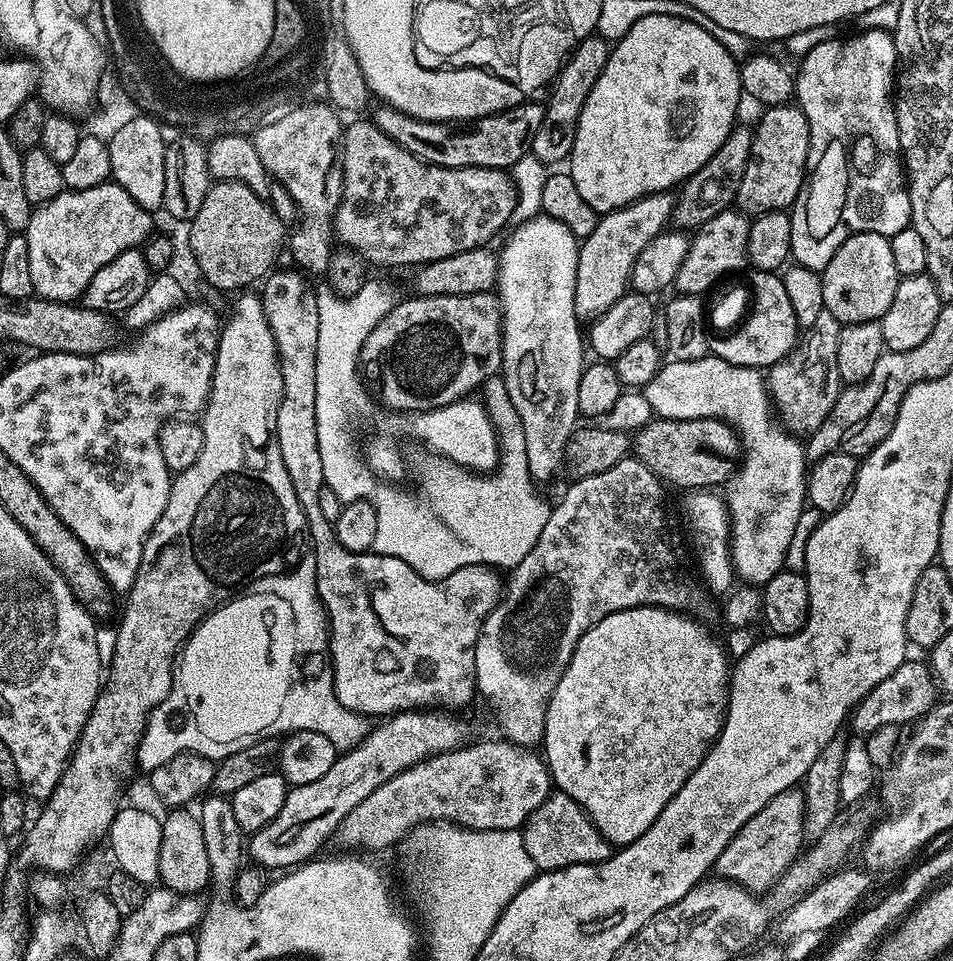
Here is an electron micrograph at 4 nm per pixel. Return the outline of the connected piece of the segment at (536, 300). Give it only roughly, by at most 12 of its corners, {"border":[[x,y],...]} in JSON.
{"border":[[529,216],[498,252],[502,375],[536,482],[586,367],[580,244]]}

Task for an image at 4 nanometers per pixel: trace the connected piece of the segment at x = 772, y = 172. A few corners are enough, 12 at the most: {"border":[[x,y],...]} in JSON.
{"border":[[768,106],[734,203],[791,209],[809,167],[806,114]]}

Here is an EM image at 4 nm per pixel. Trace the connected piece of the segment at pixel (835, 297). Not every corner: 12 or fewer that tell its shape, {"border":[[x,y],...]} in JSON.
{"border":[[853,232],[821,275],[842,326],[879,321],[901,279],[889,237]]}

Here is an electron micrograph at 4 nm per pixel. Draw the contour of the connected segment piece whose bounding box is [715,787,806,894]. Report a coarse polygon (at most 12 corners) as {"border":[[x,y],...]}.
{"border":[[778,794],[734,834],[715,871],[753,894],[806,844],[804,794]]}

